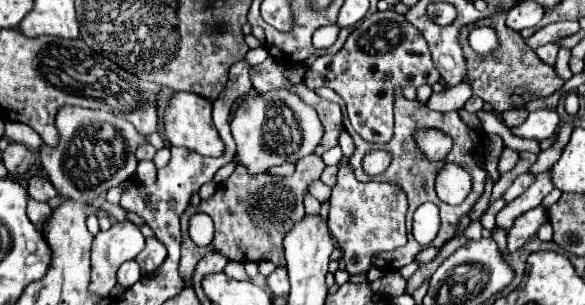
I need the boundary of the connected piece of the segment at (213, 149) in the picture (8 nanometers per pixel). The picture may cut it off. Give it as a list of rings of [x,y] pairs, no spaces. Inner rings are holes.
[[[177,92],[169,98],[165,106],[165,136],[171,146],[185,146],[203,156],[223,154],[223,142],[211,120],[211,100],[193,94],[193,92]]]

